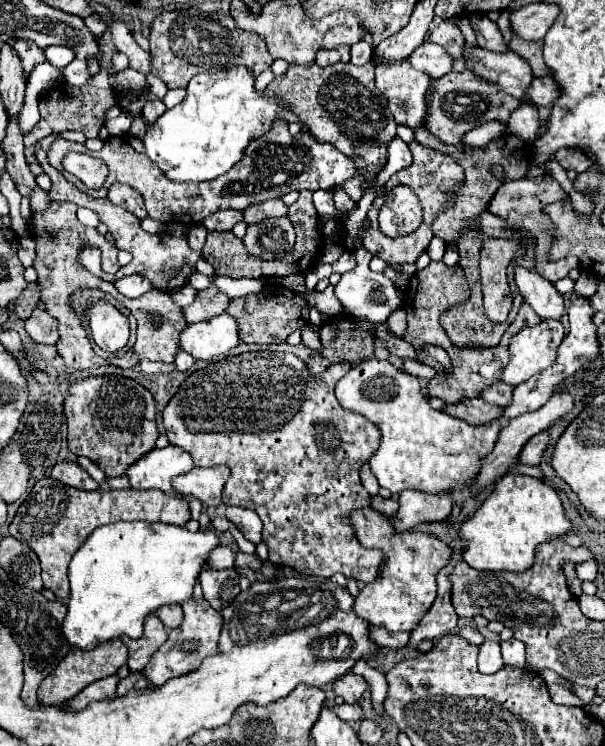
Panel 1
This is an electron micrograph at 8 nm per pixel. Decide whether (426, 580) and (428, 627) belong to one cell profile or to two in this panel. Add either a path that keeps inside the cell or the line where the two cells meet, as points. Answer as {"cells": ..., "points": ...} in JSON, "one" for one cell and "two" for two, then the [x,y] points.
{"cells":"two","points":[[410,632],[418,626],[420,619],[430,610],[432,603],[436,600],[436,579],[438,573],[452,558],[452,543]]}

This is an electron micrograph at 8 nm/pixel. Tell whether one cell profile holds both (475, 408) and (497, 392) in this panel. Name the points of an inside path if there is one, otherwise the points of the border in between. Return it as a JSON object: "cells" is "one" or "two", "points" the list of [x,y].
{"cells":"two","points":[[480,397],[484,399],[484,401],[487,401],[488,403],[493,403],[503,408]]}

